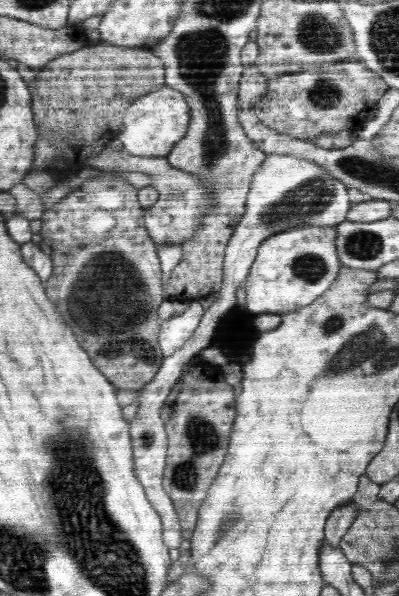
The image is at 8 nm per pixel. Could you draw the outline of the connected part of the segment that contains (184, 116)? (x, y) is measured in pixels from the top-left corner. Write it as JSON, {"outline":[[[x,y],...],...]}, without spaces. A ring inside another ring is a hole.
{"outline":[[[168,85],[154,92],[139,96],[127,108],[117,138],[123,143],[127,154],[140,157],[166,157],[172,147],[187,134],[191,120],[191,109],[185,93]]]}

